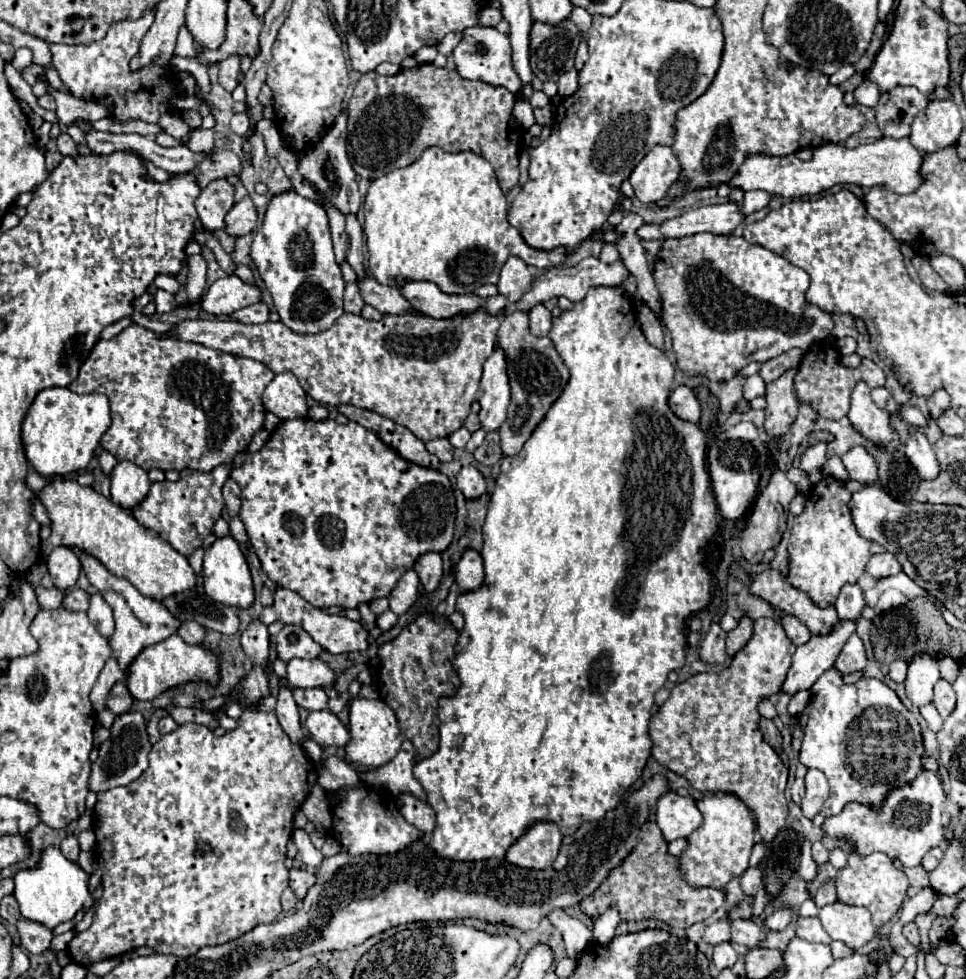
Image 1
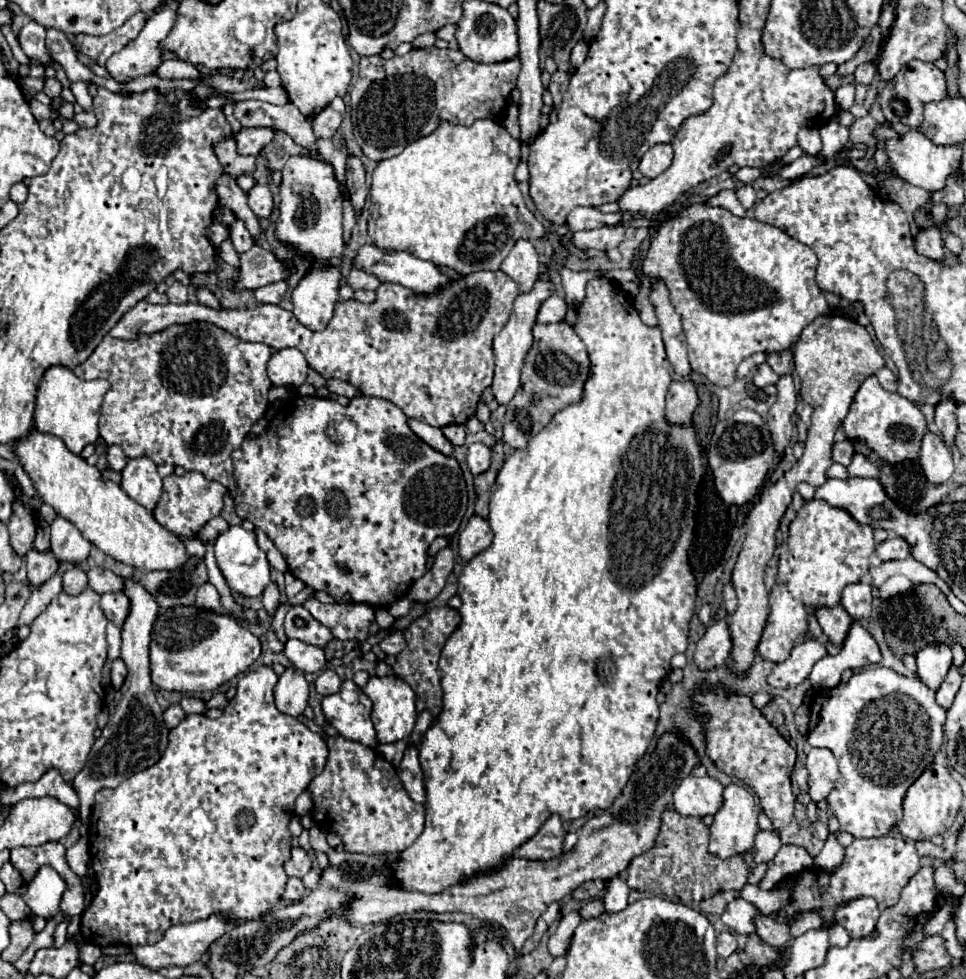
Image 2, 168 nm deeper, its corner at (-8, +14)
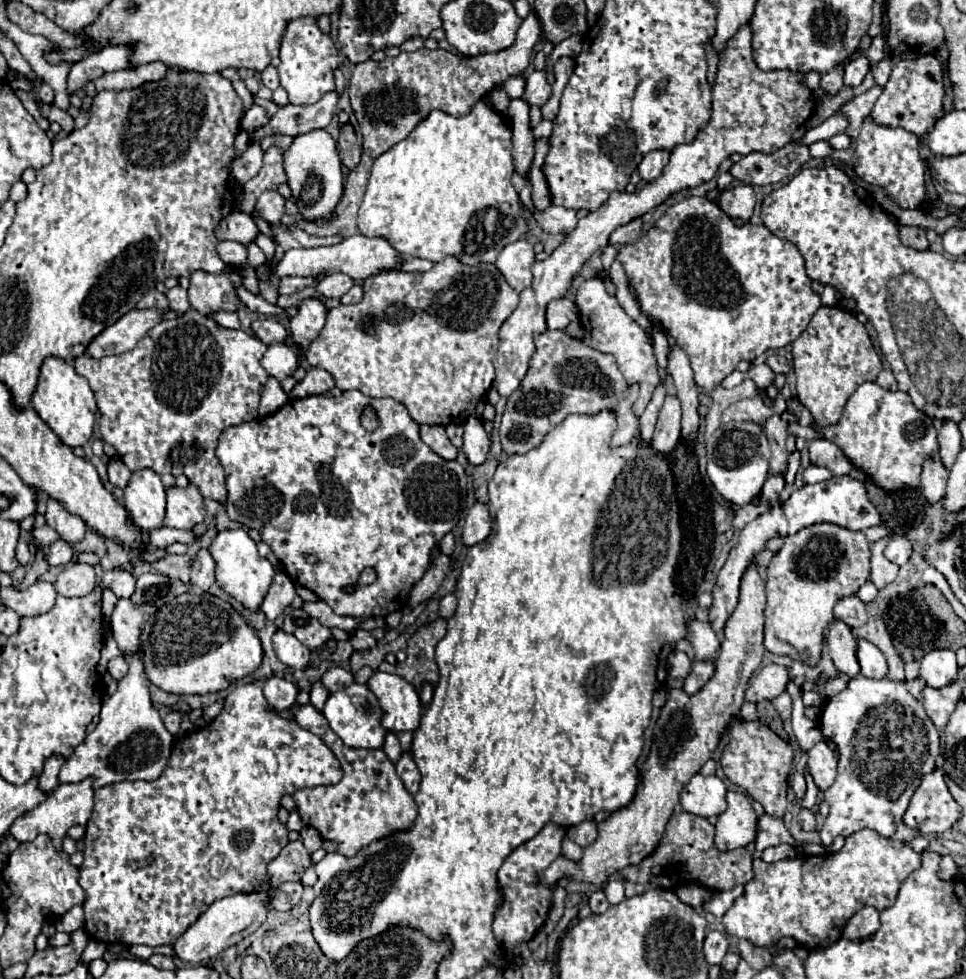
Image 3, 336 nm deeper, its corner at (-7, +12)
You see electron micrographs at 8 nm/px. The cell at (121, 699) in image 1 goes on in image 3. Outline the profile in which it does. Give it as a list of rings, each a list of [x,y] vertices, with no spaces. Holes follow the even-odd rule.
[[[117,656],[113,660],[109,660],[109,674],[115,678],[115,680],[121,680],[125,674],[127,674],[127,660],[125,656]]]

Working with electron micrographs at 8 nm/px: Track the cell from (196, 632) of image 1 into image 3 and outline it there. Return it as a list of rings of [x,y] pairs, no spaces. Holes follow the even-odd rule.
[[[199,550],[191,564],[191,586],[199,592],[209,592],[215,584],[215,560],[209,550]]]

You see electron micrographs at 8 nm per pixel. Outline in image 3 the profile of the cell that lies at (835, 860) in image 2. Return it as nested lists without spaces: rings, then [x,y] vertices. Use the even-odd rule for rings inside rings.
[[[859,674],[857,678],[849,680],[843,692],[827,700],[821,714],[821,732],[839,746],[839,774],[833,786],[823,792],[823,798],[831,806],[829,816],[825,818],[825,824],[819,832],[823,846],[829,846],[835,836],[849,836],[863,828],[871,828],[881,836],[895,834],[911,796],[919,788],[923,776],[935,770],[935,758],[939,756],[939,732],[923,710],[921,690],[923,682],[919,680],[871,680]]]

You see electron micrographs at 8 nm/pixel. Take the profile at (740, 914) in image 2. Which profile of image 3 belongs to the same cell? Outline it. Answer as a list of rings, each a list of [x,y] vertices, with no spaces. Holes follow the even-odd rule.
[[[857,830],[847,836],[845,846],[839,852],[829,852],[821,856],[797,856],[785,858],[773,864],[761,858],[753,860],[753,880],[745,884],[745,892],[735,900],[733,908],[723,916],[723,924],[729,936],[745,938],[755,946],[773,946],[779,938],[791,936],[805,950],[821,950],[831,946],[841,938],[847,920],[859,912],[863,906],[873,906],[879,912],[893,906],[903,880],[919,868],[919,854],[911,850],[906,842],[885,838],[875,830]]]

